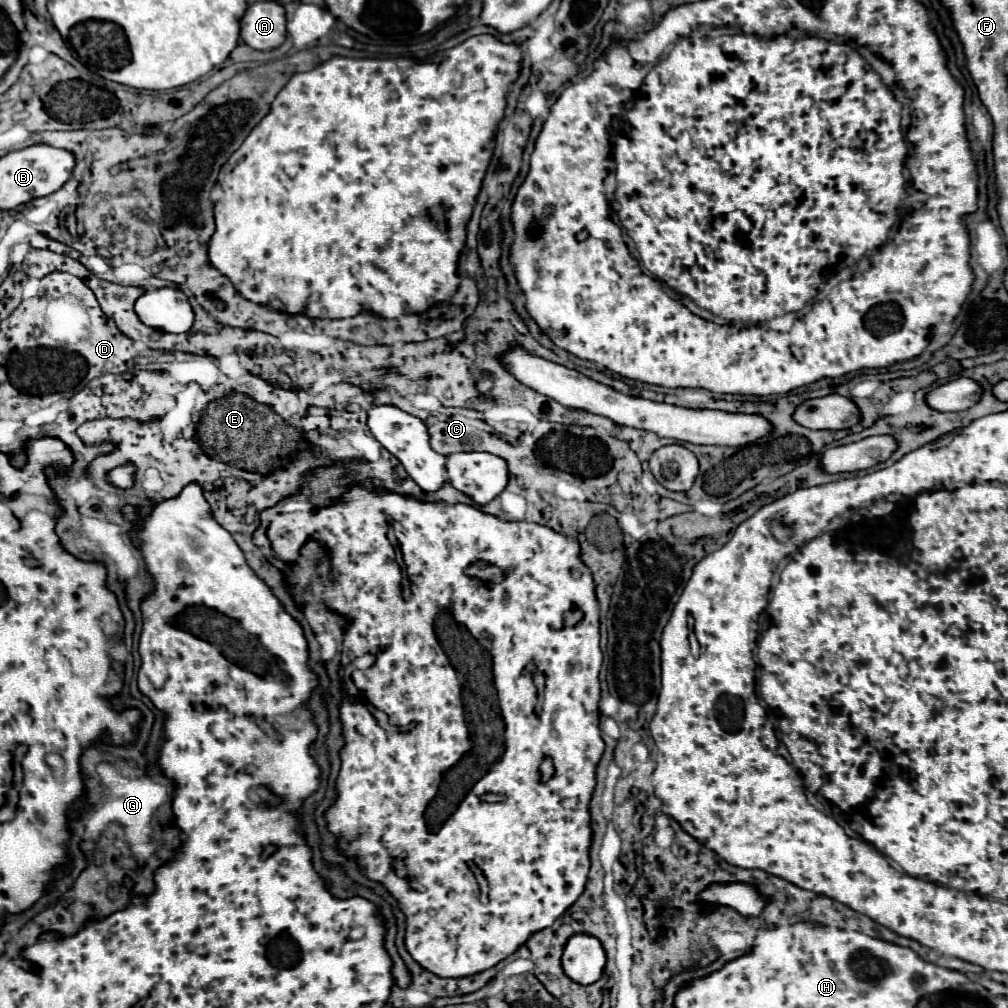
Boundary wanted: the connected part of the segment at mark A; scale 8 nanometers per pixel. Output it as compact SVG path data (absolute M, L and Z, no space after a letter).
M257 1L241 19L241 39L259 51L269 51L285 41L285 9L277 1Z

